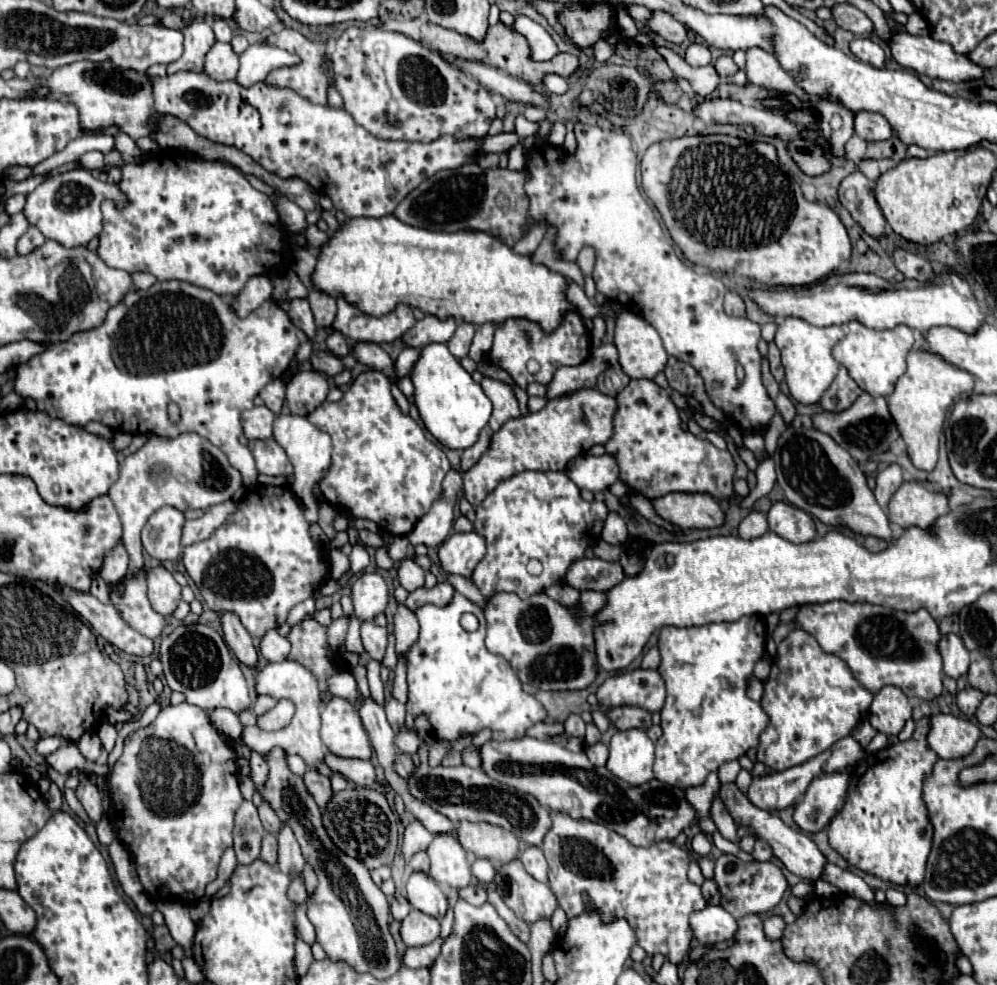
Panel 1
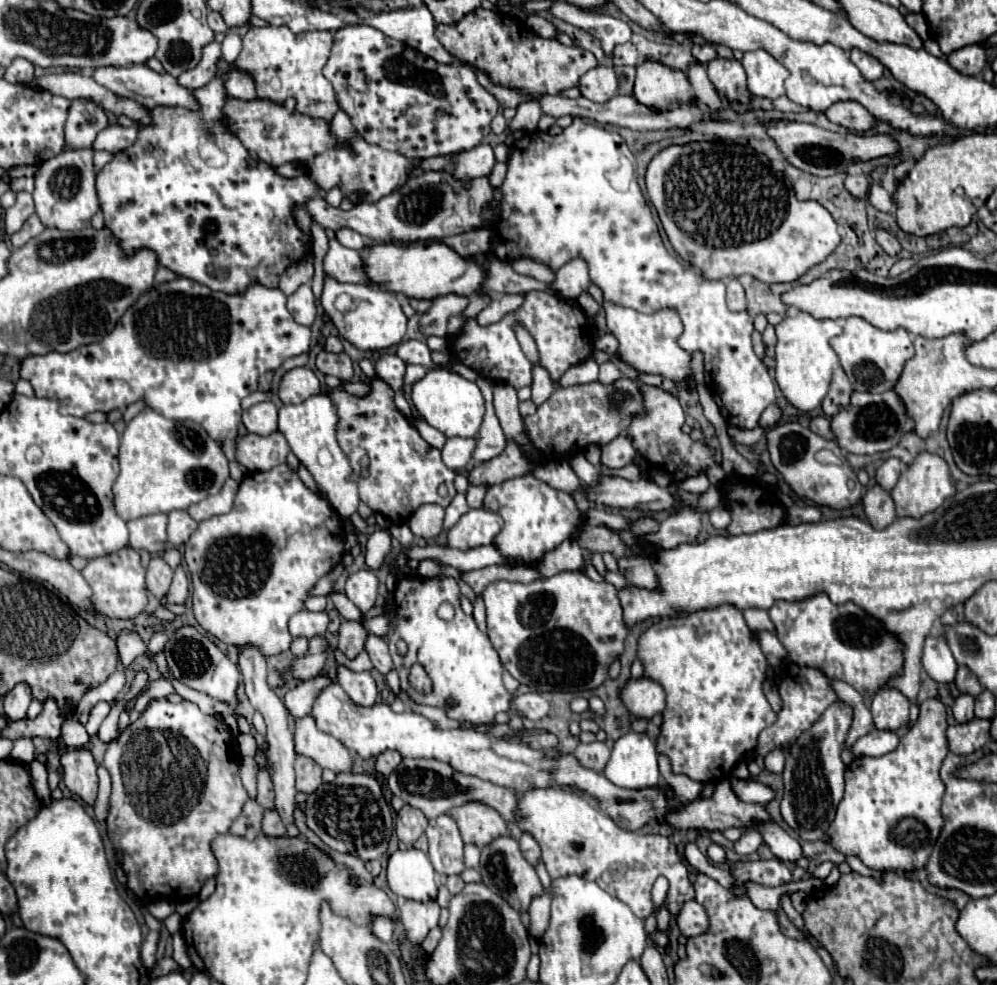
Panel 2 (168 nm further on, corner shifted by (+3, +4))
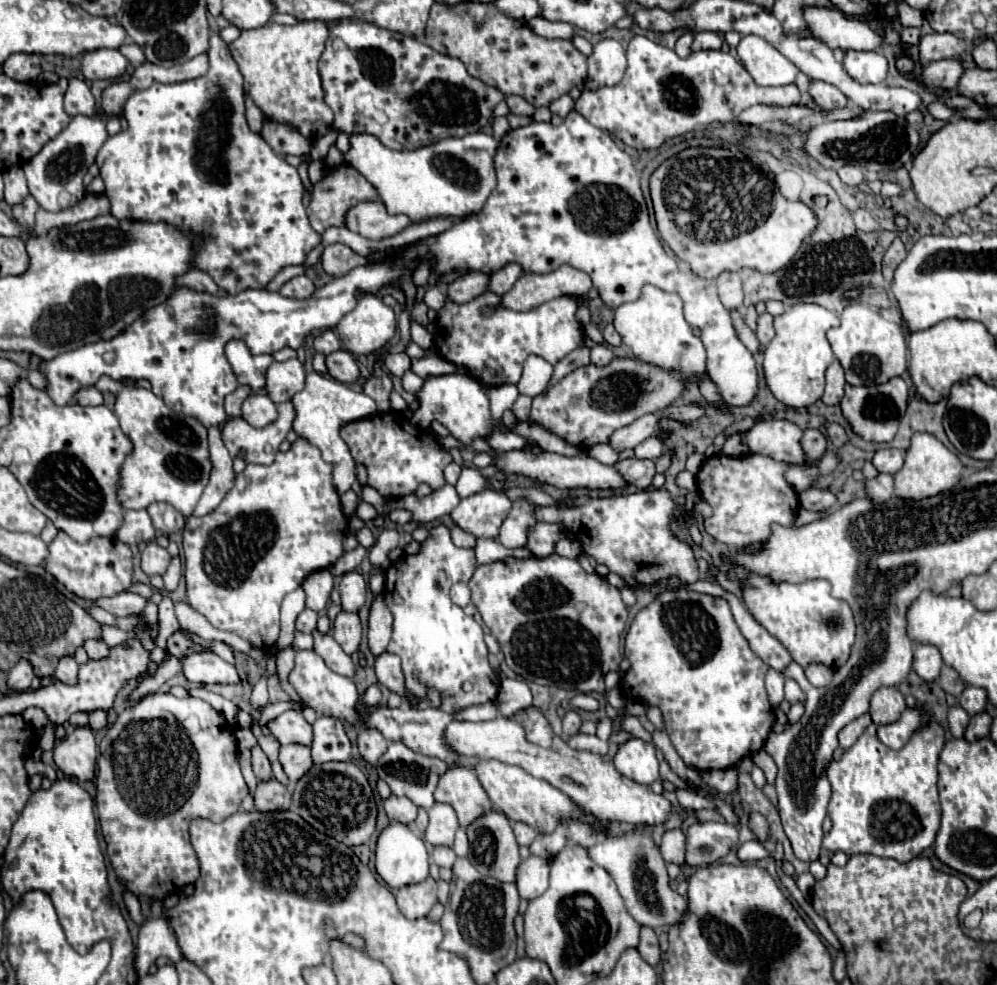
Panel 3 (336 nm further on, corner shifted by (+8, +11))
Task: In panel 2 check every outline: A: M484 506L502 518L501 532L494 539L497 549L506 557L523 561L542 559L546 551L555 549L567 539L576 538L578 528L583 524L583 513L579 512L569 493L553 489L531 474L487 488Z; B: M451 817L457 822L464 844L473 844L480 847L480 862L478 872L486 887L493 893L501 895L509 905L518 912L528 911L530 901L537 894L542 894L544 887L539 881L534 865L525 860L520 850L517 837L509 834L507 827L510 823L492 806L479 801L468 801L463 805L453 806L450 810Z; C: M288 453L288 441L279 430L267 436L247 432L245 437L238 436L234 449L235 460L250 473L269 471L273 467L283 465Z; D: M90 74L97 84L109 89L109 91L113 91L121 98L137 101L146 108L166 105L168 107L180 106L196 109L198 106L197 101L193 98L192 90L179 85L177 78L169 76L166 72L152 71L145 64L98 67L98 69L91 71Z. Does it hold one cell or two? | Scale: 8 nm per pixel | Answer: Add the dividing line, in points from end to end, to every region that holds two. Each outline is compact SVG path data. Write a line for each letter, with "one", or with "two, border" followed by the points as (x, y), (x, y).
A: one
B: two, border (509, 834), (495, 836), (480, 848)
C: one
D: one

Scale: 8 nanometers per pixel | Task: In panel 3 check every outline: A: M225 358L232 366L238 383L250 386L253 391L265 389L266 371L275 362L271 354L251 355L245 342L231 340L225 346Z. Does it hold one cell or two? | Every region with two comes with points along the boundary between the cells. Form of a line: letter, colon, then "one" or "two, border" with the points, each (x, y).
A: one

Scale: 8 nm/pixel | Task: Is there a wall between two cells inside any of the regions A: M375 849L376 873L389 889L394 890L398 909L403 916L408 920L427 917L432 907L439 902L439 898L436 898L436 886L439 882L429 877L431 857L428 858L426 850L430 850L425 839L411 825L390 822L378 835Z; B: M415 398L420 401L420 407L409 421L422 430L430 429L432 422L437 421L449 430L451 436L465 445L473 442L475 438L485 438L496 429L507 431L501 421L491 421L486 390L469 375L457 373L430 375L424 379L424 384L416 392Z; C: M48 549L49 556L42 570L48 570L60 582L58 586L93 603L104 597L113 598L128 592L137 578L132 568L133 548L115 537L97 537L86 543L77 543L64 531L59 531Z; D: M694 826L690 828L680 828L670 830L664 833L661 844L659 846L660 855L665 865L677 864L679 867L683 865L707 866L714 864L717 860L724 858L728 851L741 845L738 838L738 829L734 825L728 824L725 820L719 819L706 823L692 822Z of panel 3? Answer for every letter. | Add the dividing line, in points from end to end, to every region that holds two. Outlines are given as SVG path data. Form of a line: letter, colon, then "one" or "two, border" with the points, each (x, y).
A: two, border (428, 877), (417, 883), (403, 885), (394, 890)
B: one
C: one
D: two, border (685, 830), (685, 847), (684, 863)

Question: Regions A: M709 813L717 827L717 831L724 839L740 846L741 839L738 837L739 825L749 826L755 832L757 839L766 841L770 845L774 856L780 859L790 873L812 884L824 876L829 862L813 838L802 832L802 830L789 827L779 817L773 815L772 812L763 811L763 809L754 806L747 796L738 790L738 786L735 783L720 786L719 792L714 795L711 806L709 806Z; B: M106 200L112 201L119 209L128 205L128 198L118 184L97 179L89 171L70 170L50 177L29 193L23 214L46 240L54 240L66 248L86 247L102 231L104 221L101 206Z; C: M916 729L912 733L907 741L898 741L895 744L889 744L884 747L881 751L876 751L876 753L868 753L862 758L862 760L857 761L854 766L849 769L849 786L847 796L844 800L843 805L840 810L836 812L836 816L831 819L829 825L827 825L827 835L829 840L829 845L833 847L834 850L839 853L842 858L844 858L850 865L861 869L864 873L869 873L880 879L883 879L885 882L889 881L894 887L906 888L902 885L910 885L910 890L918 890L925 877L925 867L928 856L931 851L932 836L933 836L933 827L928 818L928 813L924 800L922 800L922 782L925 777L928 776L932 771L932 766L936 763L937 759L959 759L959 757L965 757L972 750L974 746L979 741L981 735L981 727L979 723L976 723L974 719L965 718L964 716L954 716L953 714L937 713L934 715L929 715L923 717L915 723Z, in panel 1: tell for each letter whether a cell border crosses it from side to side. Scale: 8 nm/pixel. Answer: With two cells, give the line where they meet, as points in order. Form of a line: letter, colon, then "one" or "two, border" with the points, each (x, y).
A: two, border (718, 793), (733, 820), (738, 825)
B: one
C: two, border (929, 716), (926, 739), (929, 747), (939, 757)

